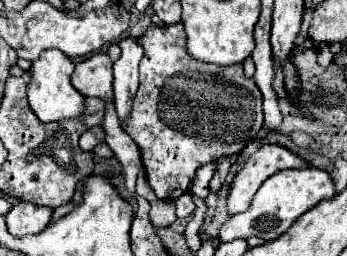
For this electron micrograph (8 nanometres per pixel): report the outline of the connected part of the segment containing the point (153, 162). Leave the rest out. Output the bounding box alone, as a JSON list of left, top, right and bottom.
[122,23,262,201]

